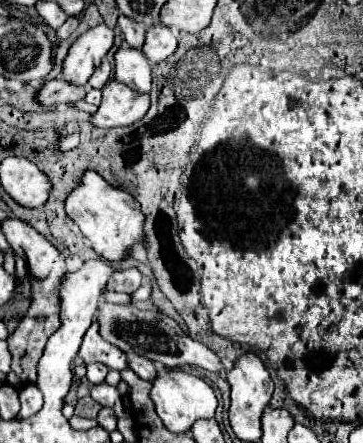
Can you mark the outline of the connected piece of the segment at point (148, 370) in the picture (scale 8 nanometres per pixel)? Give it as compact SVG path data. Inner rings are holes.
M131 357L129 367L145 381L155 381L155 377L157 377L155 363L151 359L147 359L147 357Z

